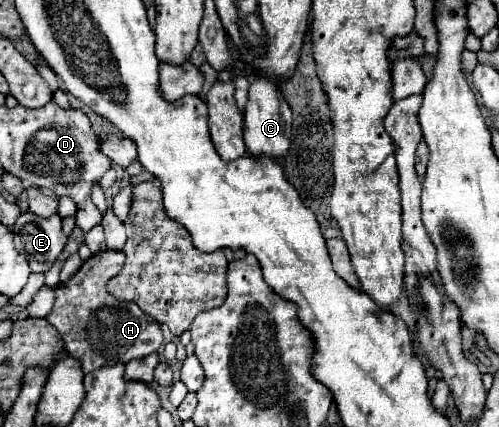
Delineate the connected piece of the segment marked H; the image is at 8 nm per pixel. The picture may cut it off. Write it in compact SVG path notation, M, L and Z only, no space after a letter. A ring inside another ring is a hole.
M105 250L83 262L79 272L57 286L55 304L45 320L57 328L65 340L67 354L83 362L85 374L113 364L113 354L117 362L125 364L133 358L145 358L151 352L157 352L163 344L163 334L159 324L147 316L135 302L119 300L107 294L107 282L123 270L125 254ZM117 350L117 352L115 352Z

